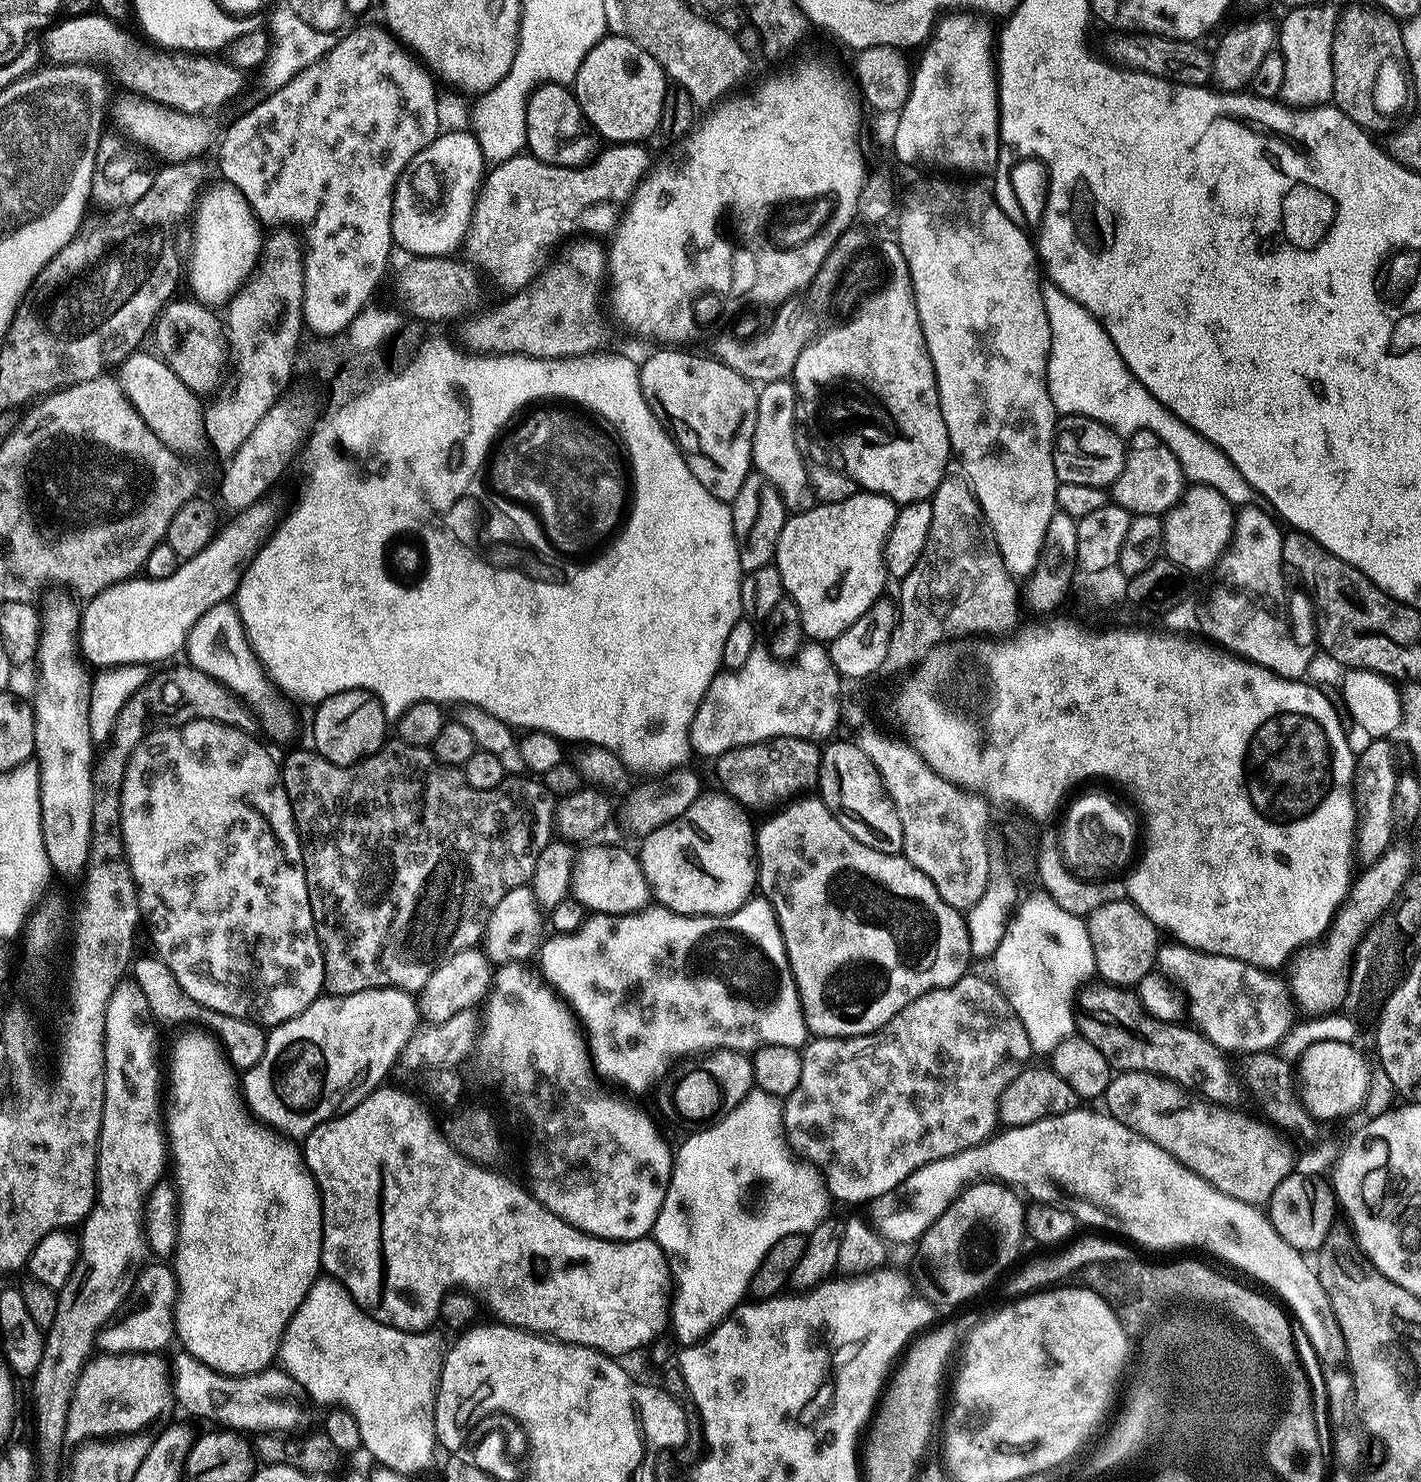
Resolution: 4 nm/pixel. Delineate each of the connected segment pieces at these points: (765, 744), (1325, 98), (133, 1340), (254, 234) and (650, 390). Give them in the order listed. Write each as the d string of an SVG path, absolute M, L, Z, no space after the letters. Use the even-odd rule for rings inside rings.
M779 736L750 746L738 746L715 757L714 764L716 774L720 778L719 787L733 800L745 806L772 803L775 805L803 790L811 789L808 787L817 783L820 775L820 754L821 749L811 740Z
M1317 2L1305 8L1289 8L1278 24L1278 51L1286 62L1286 78L1282 78L1280 96L1283 103L1294 108L1319 108L1332 100L1334 66L1332 47L1336 24L1341 13L1332 4Z
M149 1262L140 1269L134 1285L136 1308L128 1313L125 1311L100 1331L98 1348L101 1353L110 1356L121 1356L127 1352L160 1354L168 1343L173 1343L176 1334L176 1274L164 1264L167 1263Z
M233 184L205 187L194 209L196 245L192 248L192 288L195 299L209 306L227 305L256 269L262 247L261 221Z
M672 346L665 348L665 352L646 357L639 365L642 390L662 413L694 478L714 498L731 502L754 468L752 447L760 397L757 385L711 355L695 356L692 352L675 352Z

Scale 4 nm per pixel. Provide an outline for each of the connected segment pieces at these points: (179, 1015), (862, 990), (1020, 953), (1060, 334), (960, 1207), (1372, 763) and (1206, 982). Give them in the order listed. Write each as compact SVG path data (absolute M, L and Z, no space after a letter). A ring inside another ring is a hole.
M149 954L141 960L133 959L130 964L130 976L138 986L142 986L142 994L146 996L152 1015L161 1025L192 1024L195 1020L200 1024L205 1024L210 1031L216 1032L215 1039L222 1045L228 1057L228 1063L236 1070L252 1068L262 1058L266 1032L261 1025L249 1019L239 1020L233 1016L223 1016L212 1012L209 1008L200 1007L198 1002L194 1002L185 992L181 992L174 974L170 974L170 970L155 955Z
M804 794L799 798L792 798L783 806L777 807L769 820L764 820L755 829L756 863L758 865L758 888L763 899L769 900L776 912L776 920L780 923L780 933L784 939L784 949L788 955L788 964L792 968L792 976L796 979L796 989L800 995L800 1005L804 1021L809 1033L817 1036L865 1036L883 1028L898 1010L902 1010L914 998L926 994L935 988L954 986L958 978L969 975L968 963L974 960L970 950L970 934L965 917L961 909L950 906L938 894L934 882L922 874L908 861L903 854L886 854L858 842L844 829L842 822L834 815L823 800L816 794Z
M1036 890L1033 896L1025 900L1023 897L1017 903L1002 934L1002 942L990 958L990 964L996 987L1010 1002L1022 1026L1026 1026L1030 1046L1037 1057L1047 1057L1066 1038L1073 1036L1078 1028L1078 997L1085 987L1083 984L1096 976L1094 946L1090 946L1085 917L1070 914L1070 910L1062 910L1062 906L1058 906L1058 902L1054 902L1054 898L1050 898L1047 892Z
M1045 283L1043 290L1046 318L1050 318L1050 330L1052 331L1052 345L1048 359L1048 389L1057 413L1064 416L1094 418L1108 428L1113 428L1125 438L1131 438L1135 432L1158 434L1158 438L1171 450L1174 458L1178 458L1185 477L1192 484L1205 484L1218 490L1218 494L1222 494L1222 498L1226 498L1233 506L1251 505L1257 499L1256 491L1252 489L1246 478L1242 478L1238 466L1230 458L1226 458L1226 454L1222 454L1222 450L1218 450L1214 442L1202 438L1202 434L1186 426L1182 418L1178 418L1166 406L1162 406L1162 402L1158 402L1158 398L1154 398L1150 390L1146 390L1146 386L1142 386L1142 382L1134 378L1126 362L1122 362L1122 354L1118 354L1110 334L1106 334L1106 330L1101 326L1100 321L1094 318L1094 314L1090 314L1090 310L1086 310L1081 304L1071 300L1056 284Z
M981 1182L964 1189L957 1200L924 1231L918 1241L918 1249L924 1255L929 1270L936 1275L936 1284L940 1287L941 1294L950 1303L960 1304L963 1300L972 1300L975 1296L982 1295L987 1288L992 1288L999 1282L1003 1272L1011 1273L1017 1267L1016 1259L1026 1245L1025 1211L1025 1201L1011 1187L999 1182Z
M1388 738L1369 739L1358 756L1358 856L1364 862L1377 860L1393 843L1392 831L1398 827L1394 800L1401 773L1396 772L1396 748Z
M1164 942L1156 949L1155 967L1182 993L1187 1015L1188 1012L1192 1015L1191 1023L1196 1031L1225 1054L1275 1049L1275 1044L1291 1030L1292 1019L1298 1013L1291 987L1285 981L1283 984L1275 971L1255 968L1241 960Z

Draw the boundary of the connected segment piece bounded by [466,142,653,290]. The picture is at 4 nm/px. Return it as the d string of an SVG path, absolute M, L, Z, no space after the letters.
M640 142L613 143L589 164L577 168L567 168L564 162L547 164L531 154L492 164L472 214L472 227L466 237L467 259L476 266L485 264L512 290L519 290L528 287L549 266L552 251L567 236L586 232L582 234L600 238L603 232L615 233L637 189L653 167L644 147Z

